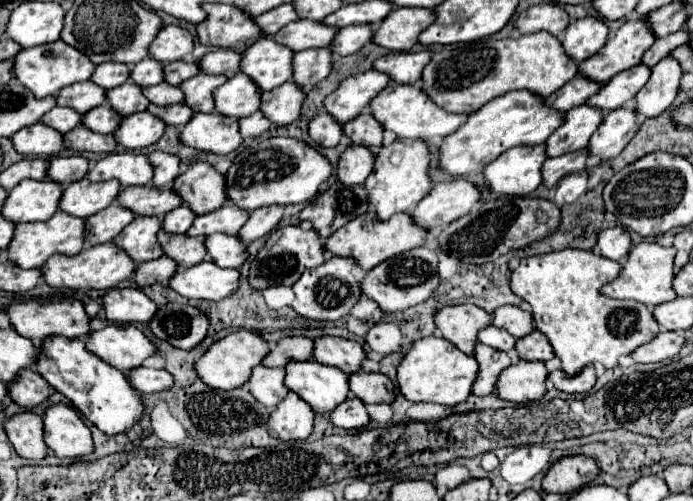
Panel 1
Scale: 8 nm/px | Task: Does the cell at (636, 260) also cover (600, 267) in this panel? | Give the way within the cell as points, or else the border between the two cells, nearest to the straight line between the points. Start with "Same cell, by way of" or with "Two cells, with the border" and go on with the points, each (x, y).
Two cells, with the border (622, 262), (621, 272), (618, 274), (618, 277), (609, 284), (602, 286), (599, 291), (608, 298), (636, 301), (645, 304), (652, 310)

